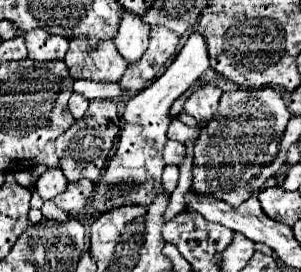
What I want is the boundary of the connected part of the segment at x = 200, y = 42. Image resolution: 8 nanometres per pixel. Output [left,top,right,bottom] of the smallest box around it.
[91,31,209,215]

